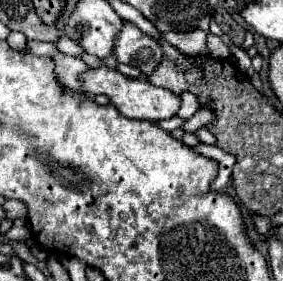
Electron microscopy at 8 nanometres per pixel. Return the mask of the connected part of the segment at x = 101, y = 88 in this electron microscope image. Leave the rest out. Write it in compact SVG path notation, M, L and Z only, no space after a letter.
M98 68L98 70L88 70L84 76L82 76L82 84L84 84L84 92L90 94L90 96L96 96L96 94L106 94L110 98L110 102L116 106L116 110L126 116L126 118L132 118L132 120L150 120L150 122L160 122L160 120L168 120L172 116L178 114L180 110L180 96L172 94L170 90L164 90L164 88L156 88L152 86L152 82L148 82L146 78L128 78L124 74L120 74L118 70L112 70L112 68Z

